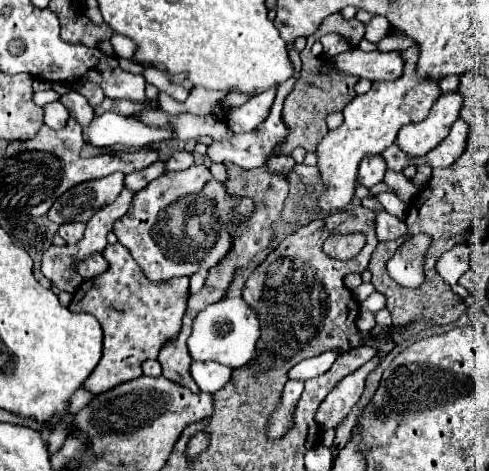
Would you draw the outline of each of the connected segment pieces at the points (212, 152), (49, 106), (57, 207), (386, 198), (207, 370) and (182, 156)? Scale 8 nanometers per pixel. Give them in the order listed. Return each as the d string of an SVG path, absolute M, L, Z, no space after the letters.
M292 77L282 83L282 85L279 85L276 97L274 97L274 103L272 103L272 107L270 107L270 113L268 113L268 117L266 117L266 121L258 125L256 131L234 135L230 141L214 141L214 143L208 147L208 157L210 157L214 163L236 163L236 165L240 165L240 167L244 167L244 169L262 167L264 161L266 161L270 155L274 155L272 149L274 149L280 141L284 141L284 137L286 137L286 127L284 127L284 123L282 123L282 105L284 105L286 96L292 91L295 82L296 78Z
M52 101L44 105L44 117L46 117L46 125L52 129L62 129L62 125L66 125L68 119L68 111L60 101Z
M112 173L102 179L84 181L74 189L68 189L54 205L50 207L48 219L62 225L68 221L86 223L96 209L110 205L124 189L124 173Z
M394 191L380 193L380 195L378 195L378 201L382 203L382 207L384 207L388 213L392 213L392 215L396 215L396 217L400 217L400 219L406 217L406 203L400 201Z
M194 361L190 373L194 373L194 381L198 383L198 387L210 393L220 391L232 377L232 369L216 361Z
M176 151L168 161L166 161L166 169L168 171L184 171L188 167L194 165L194 157L192 153L184 153L184 151Z

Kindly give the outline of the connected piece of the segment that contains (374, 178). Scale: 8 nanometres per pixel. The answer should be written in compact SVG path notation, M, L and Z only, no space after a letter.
M380 155L364 157L358 167L358 181L366 187L372 187L372 185L384 181L386 171L388 171L388 165L386 165L384 157L380 157Z

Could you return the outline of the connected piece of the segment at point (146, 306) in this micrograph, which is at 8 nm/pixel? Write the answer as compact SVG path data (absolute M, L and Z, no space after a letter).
M119 242L108 244L104 259L110 267L102 275L84 281L70 303L70 311L86 311L94 315L104 331L102 361L84 385L92 393L106 393L120 383L140 377L142 363L146 359L156 359L160 347L178 335L190 297L187 276L170 279L166 285L154 285L144 277L128 249Z

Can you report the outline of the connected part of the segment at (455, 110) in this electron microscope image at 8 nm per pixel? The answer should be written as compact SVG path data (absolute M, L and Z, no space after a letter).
M458 91L440 95L422 123L410 123L398 133L398 147L410 157L422 157L434 149L450 133L452 123L460 117L462 103L464 97Z

